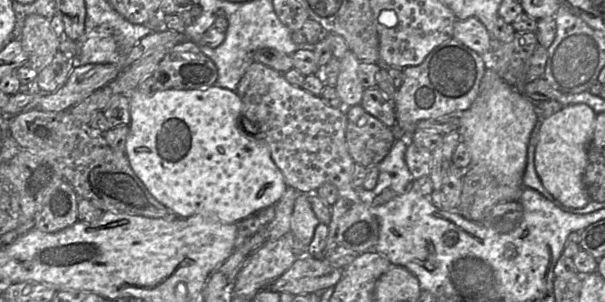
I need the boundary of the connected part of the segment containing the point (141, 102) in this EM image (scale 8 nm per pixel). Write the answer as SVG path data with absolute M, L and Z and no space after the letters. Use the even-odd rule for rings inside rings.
M213 85L197 90L162 90L145 94L138 88L129 95L130 123L126 156L137 177L152 196L179 218L202 215L221 223L237 224L275 205L288 188L263 139L246 135L240 128L243 103L236 91Z

